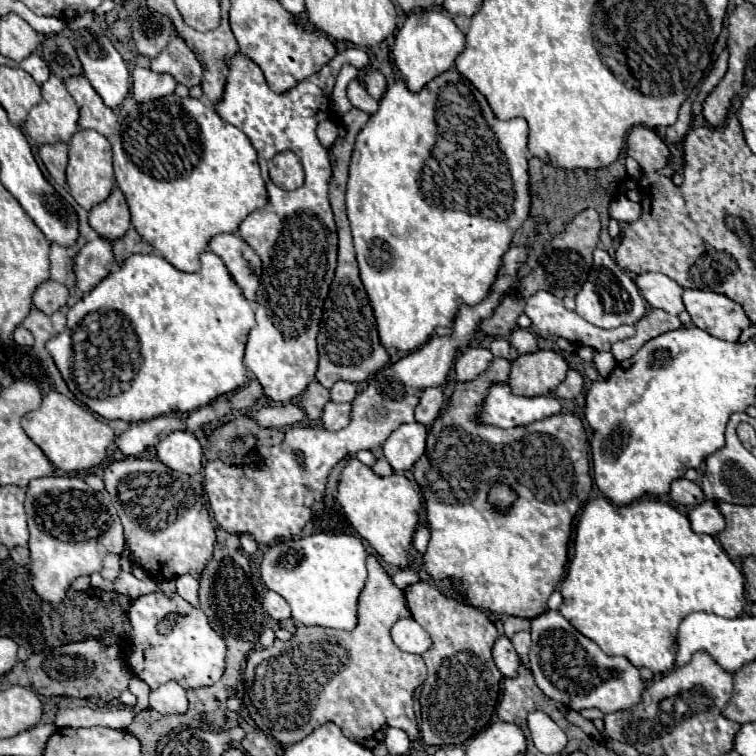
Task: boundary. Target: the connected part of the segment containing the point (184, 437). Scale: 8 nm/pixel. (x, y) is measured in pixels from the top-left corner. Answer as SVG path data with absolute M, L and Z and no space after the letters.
M177 430L157 444L157 458L177 472L197 474L201 472L203 448L191 432Z

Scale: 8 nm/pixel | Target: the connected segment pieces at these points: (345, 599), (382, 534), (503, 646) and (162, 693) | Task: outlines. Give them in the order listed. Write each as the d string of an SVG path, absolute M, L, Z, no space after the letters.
M319 532L293 542L279 540L267 546L261 560L261 578L269 590L289 602L295 622L353 630L357 626L357 598L367 578L366 558L359 538L345 533Z
M351 458L347 466L341 472L339 488L337 488L337 502L341 504L347 520L353 524L353 528L373 546L373 550L391 566L407 566L407 558L411 552L411 540L413 532L419 522L419 510L421 510L421 490L415 486L409 478L403 474L393 474L393 476L377 476L369 466L361 464L357 458Z
M499 636L493 646L493 660L503 676L517 676L519 656L507 636Z
M177 682L163 684L161 688L153 690L149 696L149 706L157 712L165 714L183 714L187 710L185 690Z

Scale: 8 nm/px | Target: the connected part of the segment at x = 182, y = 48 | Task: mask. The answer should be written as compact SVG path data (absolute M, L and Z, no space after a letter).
M177 36L169 40L167 48L155 60L151 60L151 70L161 74L171 74L179 84L185 84L187 88L199 84L203 72L195 54Z

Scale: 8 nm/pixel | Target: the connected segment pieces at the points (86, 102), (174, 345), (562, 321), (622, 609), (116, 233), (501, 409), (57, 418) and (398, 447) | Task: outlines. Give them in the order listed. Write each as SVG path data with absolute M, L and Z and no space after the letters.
M69 76L65 86L79 106L79 128L91 128L103 136L111 136L117 126L117 114L105 106L89 80L85 76Z
M203 252L201 268L199 268L199 272L193 272L193 274L187 274L187 272L181 272L181 270L173 268L165 258L161 258L157 254L147 254L147 256L145 254L133 254L123 262L123 266L119 270L111 272L91 292L87 292L75 306L69 308L67 328L61 334L57 334L49 340L47 350L53 356L55 366L59 368L65 384L69 386L69 390L73 392L73 396L81 404L85 404L95 414L101 414L105 420L143 422L143 420L151 420L151 418L157 418L157 416L193 412L201 406L211 404L215 398L241 388L247 380L247 370L243 366L243 352L245 352L247 334L253 326L255 326L255 318L253 318L251 304L241 296L241 290L233 284L223 260L219 260L213 252Z
M541 290L541 292L533 294L531 298L527 298L525 314L531 318L531 330L535 334L539 334L539 336L551 336L551 334L563 336L563 338L567 338L569 342L573 342L577 346L591 346L595 350L611 350L613 342L625 340L625 338L635 334L633 326L619 326L619 328L613 328L613 330L597 328L597 326L589 324L585 318L581 318L577 312L567 310L559 298L555 298L553 294L549 294L545 290Z
M599 496L595 500L591 500L577 522L577 536L575 536L575 554L573 560L569 562L569 570L565 580L561 582L561 596L563 596L563 604L559 608L559 612L587 638L591 638L605 654L609 656L625 656L633 666L641 668L649 668L653 674L665 674L669 670L675 668L675 652L677 652L677 628L679 622L691 614L691 612L707 612L707 614L717 614L723 618L737 618L743 614L747 600L745 600L745 578L741 574L741 570L729 560L727 552L721 548L721 544L709 536L709 534L697 534L691 530L691 522L685 514L677 512L671 504L661 502L661 500L635 500L627 506L615 506L613 502L609 502L605 496Z
M115 188L105 202L89 210L89 226L109 242L119 240L131 228L127 202L119 188Z
M493 384L489 388L489 396L483 404L479 422L499 426L499 428L513 428L513 426L527 426L531 422L549 418L561 412L561 404L553 394L545 396L519 396L513 394L509 384Z
M49 392L37 410L21 418L21 426L25 434L43 450L47 460L63 474L75 474L101 464L109 444L115 440L113 430L105 422L99 422L91 412L59 392Z
M419 422L403 424L387 438L383 452L395 472L409 470L425 454L425 438L427 428Z

